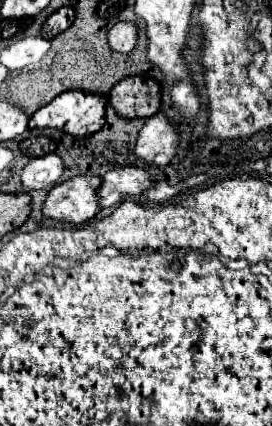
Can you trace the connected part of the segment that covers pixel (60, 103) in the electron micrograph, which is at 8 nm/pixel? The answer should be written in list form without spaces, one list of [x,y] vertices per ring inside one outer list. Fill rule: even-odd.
[[[64,91],[30,117],[30,129],[54,127],[76,137],[88,137],[106,123],[106,95]]]

